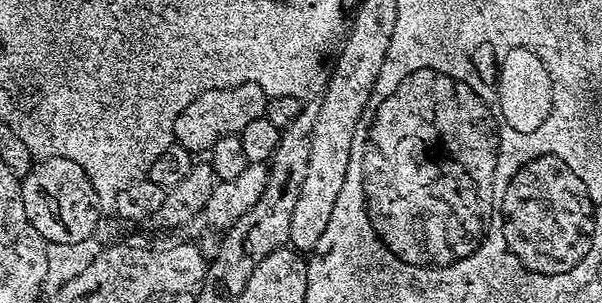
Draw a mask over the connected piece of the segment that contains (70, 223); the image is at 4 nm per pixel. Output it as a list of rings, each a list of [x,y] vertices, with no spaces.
[[[67,157],[38,159],[32,169],[21,179],[23,209],[27,209],[27,221],[39,229],[46,244],[62,243],[71,245],[71,241],[87,241],[98,233],[103,212],[101,202],[80,165],[67,161]]]

